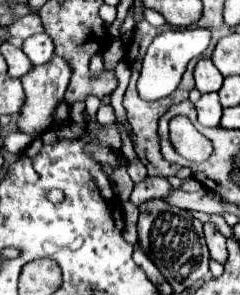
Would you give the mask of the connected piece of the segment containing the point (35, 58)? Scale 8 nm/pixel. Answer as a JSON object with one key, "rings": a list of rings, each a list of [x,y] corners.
{"rings":[[[42,32],[42,34],[34,34],[34,36],[26,38],[22,50],[24,50],[24,54],[30,58],[30,62],[32,62],[34,66],[38,66],[38,64],[46,64],[46,62],[52,58],[52,54],[54,54],[54,44],[52,44],[50,36]]]}

